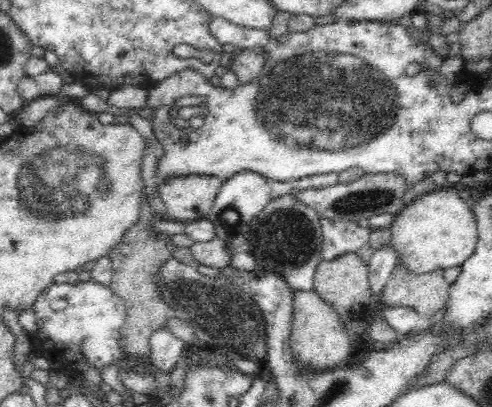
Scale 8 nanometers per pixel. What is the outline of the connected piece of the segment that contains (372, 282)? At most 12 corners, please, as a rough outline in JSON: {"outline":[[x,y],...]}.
{"outline":[[391,243],[374,250],[368,261],[369,285],[380,295],[398,263]]}

